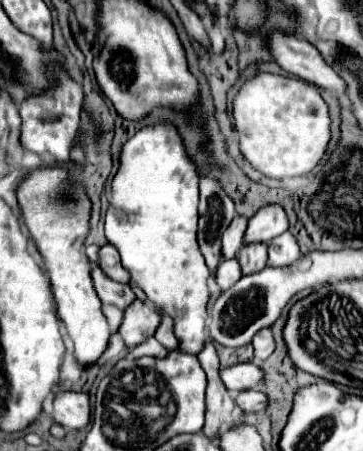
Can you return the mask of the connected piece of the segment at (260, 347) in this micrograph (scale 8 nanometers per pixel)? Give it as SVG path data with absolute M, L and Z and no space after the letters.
M263 328L253 338L255 346L255 360L265 360L275 350L275 340L271 328Z

